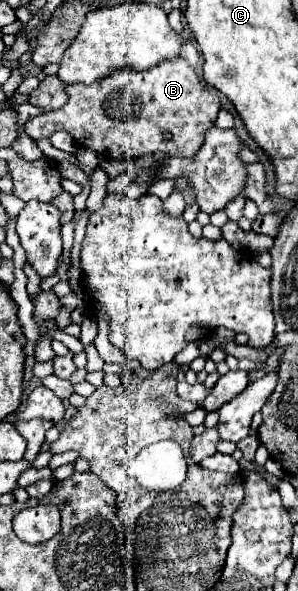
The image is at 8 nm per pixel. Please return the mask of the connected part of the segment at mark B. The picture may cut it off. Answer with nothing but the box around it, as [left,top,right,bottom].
[24,57,220,159]

